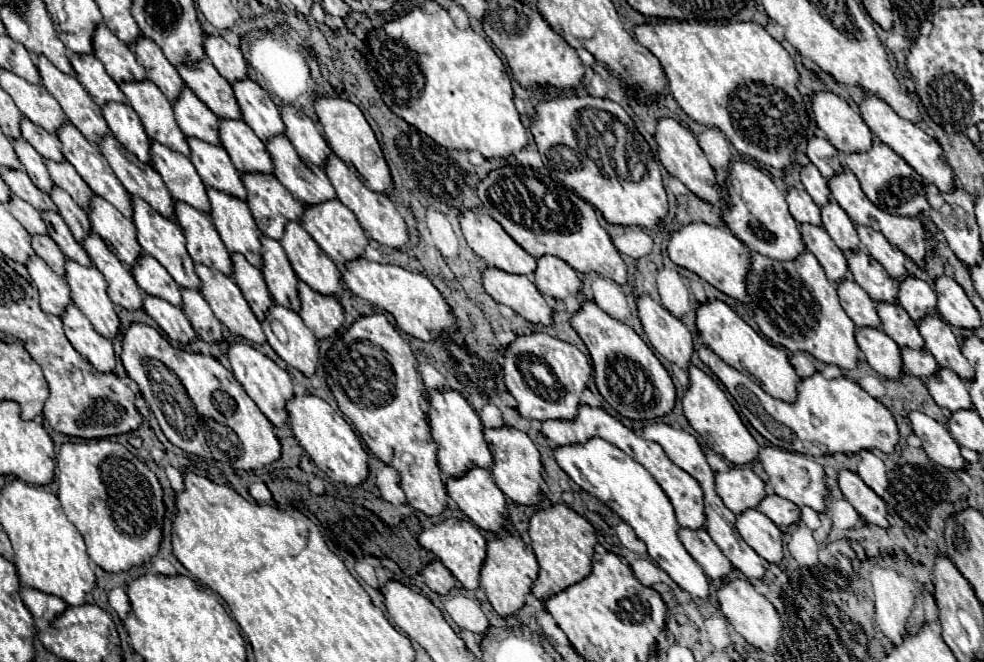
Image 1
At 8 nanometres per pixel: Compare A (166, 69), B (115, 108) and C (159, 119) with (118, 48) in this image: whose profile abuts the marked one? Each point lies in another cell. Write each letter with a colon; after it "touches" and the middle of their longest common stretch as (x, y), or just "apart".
A: touches (139, 63)
B: apart
C: touches (132, 81)

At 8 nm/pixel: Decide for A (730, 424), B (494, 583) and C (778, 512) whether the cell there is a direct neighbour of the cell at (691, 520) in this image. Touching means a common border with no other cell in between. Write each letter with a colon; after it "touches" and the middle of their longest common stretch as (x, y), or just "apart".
A: apart
B: apart
C: apart

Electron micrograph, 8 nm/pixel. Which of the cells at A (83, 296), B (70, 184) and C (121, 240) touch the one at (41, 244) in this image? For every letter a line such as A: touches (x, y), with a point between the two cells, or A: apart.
A: touches (64, 268)
B: apart
C: apart

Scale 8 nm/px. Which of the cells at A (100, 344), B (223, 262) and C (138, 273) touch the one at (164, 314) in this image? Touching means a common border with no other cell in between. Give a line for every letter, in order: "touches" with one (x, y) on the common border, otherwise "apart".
A: apart
B: apart
C: touches (164, 300)

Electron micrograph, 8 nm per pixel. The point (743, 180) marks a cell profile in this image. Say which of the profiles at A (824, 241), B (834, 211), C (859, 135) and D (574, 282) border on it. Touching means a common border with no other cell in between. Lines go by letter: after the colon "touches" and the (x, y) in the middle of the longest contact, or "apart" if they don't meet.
A: touches (802, 237)
B: apart
C: apart
D: apart

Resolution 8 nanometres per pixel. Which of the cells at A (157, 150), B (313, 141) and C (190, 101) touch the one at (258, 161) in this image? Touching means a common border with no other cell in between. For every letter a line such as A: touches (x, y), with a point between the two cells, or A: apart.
A: apart
B: apart
C: touches (218, 132)

